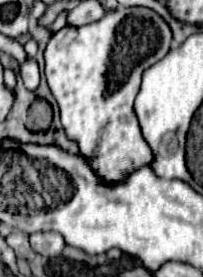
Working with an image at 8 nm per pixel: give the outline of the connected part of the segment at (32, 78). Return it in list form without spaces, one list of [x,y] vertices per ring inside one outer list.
[[[26,59],[24,63],[20,63],[20,77],[24,79],[24,85],[34,91],[40,83],[40,71],[38,71],[38,63],[34,59]]]

